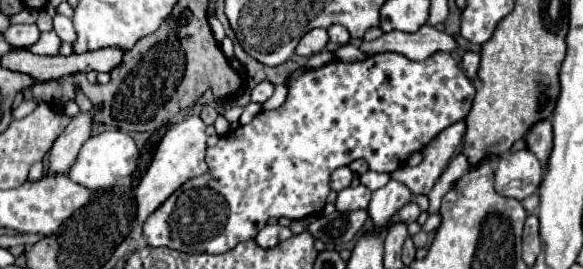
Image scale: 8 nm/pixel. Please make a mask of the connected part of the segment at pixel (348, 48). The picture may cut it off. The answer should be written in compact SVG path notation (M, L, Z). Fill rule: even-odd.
M344 44L344 46L338 48L336 58L342 60L342 62L358 62L358 60L364 60L366 54L360 52L360 48L356 48L356 46L352 46L352 44Z

